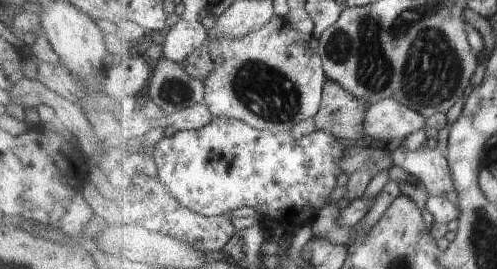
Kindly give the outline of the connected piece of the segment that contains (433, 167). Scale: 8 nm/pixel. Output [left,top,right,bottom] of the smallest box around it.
[392,146,462,211]

